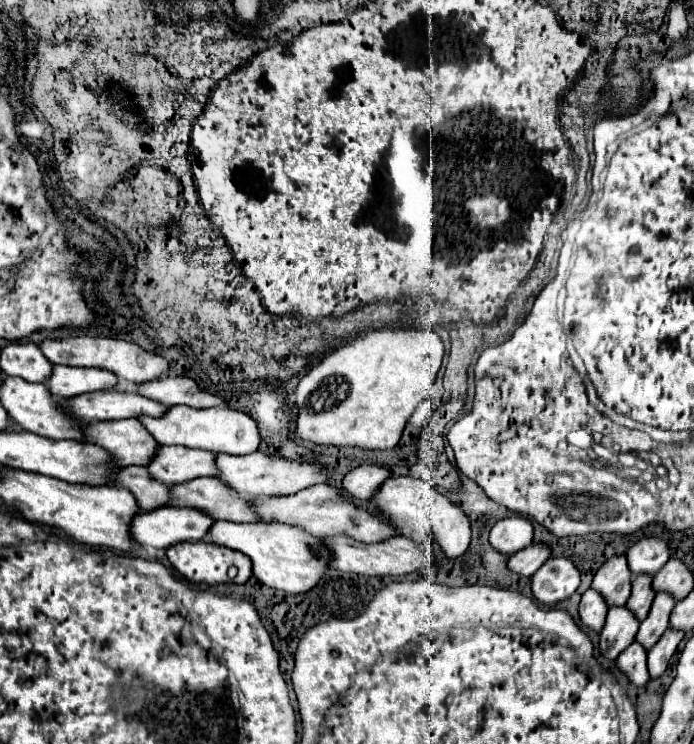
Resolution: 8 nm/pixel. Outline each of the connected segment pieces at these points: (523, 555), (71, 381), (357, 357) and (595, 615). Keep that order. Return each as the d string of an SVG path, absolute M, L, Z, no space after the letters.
M530 545L528 549L522 549L508 557L508 569L516 575L532 577L548 557L550 557L550 549L546 545Z
M54 365L54 373L50 381L46 381L46 387L52 397L66 399L90 391L102 391L112 389L116 385L118 377L106 369L86 369L86 367L66 367L66 365Z
M432 329L368 331L326 355L296 387L296 435L314 445L392 449L408 417L430 397L444 345Z
M588 589L582 595L578 613L580 613L582 625L586 625L594 633L600 633L602 627L604 627L604 619L606 619L608 607L606 607L606 603L604 603L604 599L602 599L600 593L596 593L594 589Z

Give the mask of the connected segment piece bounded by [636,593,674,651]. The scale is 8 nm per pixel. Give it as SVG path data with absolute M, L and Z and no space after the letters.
M656 593L648 617L640 623L640 629L636 633L636 641L650 651L652 645L662 637L662 633L668 629L668 617L674 607L674 599L668 593Z

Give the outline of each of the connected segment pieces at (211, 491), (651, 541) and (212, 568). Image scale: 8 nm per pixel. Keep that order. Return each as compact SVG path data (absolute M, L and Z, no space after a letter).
M196 477L194 481L184 481L182 485L170 485L170 501L166 507L194 507L210 517L234 521L234 523L252 523L256 515L250 511L248 501L236 491L228 489L216 477Z
M656 537L640 539L626 553L628 569L634 575L638 575L638 573L654 575L656 571L662 569L662 565L668 561L668 557L670 557L670 551L668 551L666 541L656 539Z
M200 541L200 543L176 543L172 547L166 549L166 557L168 561L172 563L174 571L184 577L186 581L194 583L194 585L220 585L220 583L228 583L228 569L230 567L236 567L238 569L238 575L234 577L236 583L246 583L252 575L252 567L250 567L250 559L244 557L242 553L238 551L232 551L232 549L224 549L220 545L210 545L206 541Z

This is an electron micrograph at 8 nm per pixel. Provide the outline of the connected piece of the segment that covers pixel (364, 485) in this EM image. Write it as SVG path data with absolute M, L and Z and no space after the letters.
M360 465L352 469L348 475L342 479L342 489L348 497L358 499L358 501L368 501L374 491L390 477L390 473L382 467L376 465Z

